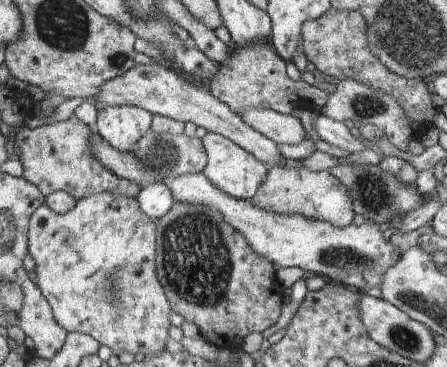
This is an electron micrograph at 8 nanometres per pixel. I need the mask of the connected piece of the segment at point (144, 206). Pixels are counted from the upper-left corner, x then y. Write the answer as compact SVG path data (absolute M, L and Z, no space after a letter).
M153 182L143 187L137 198L140 209L149 218L160 219L165 216L175 204L173 193L163 182Z

